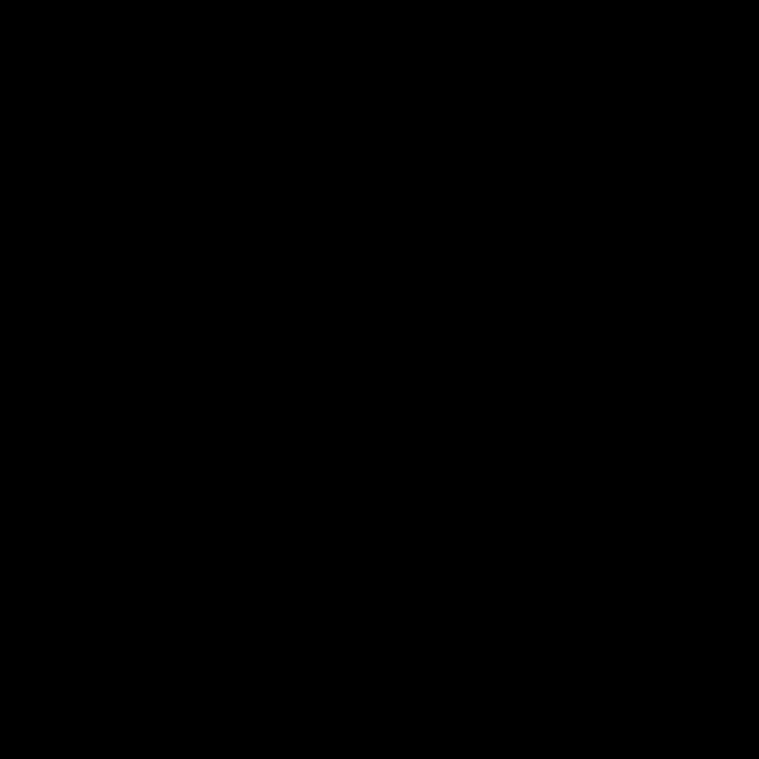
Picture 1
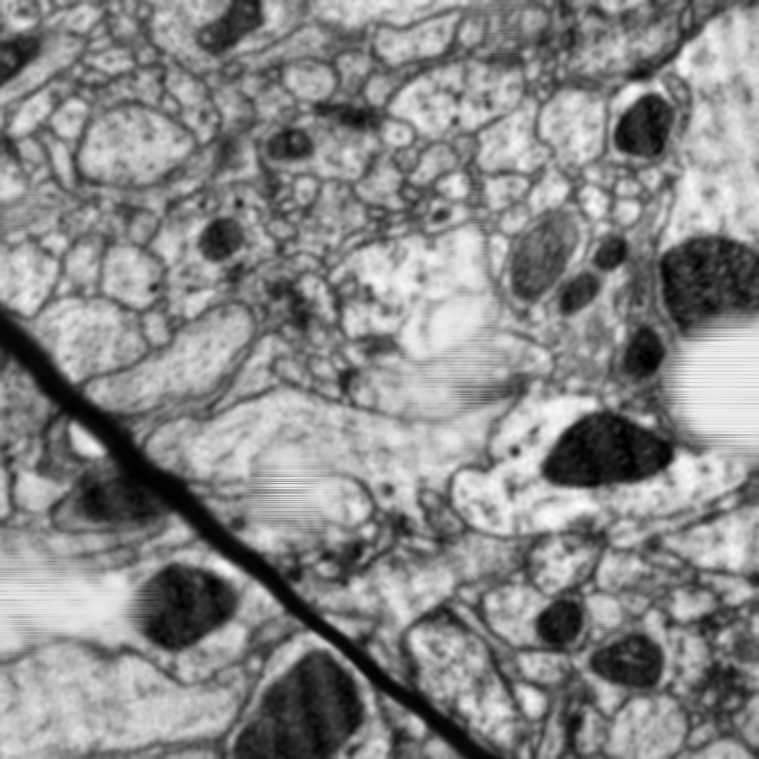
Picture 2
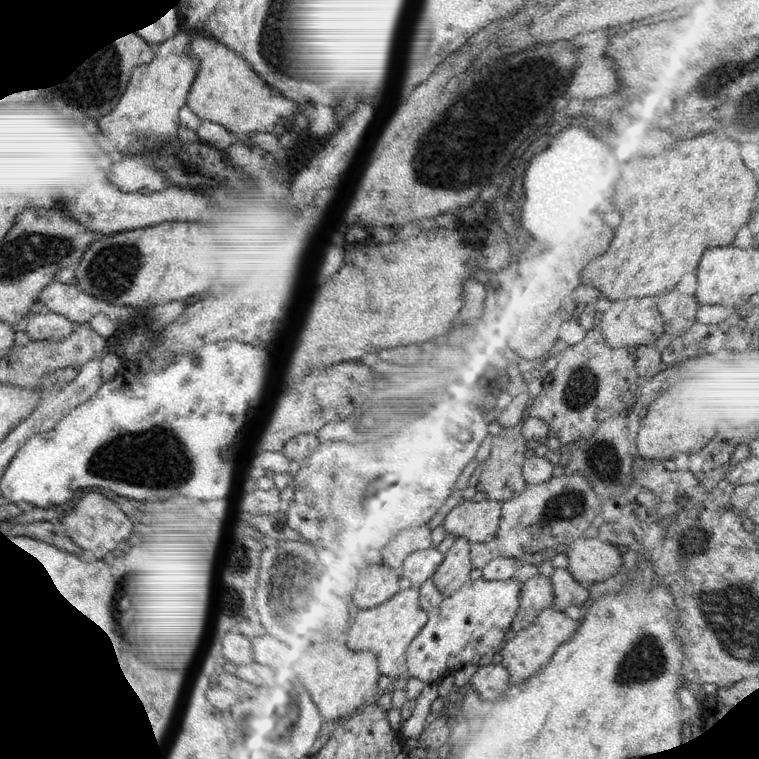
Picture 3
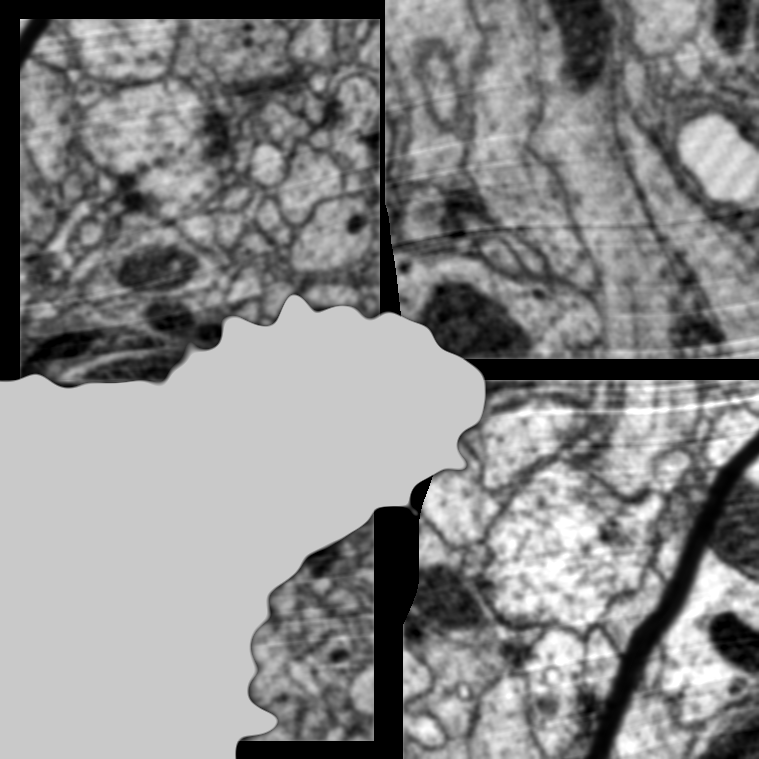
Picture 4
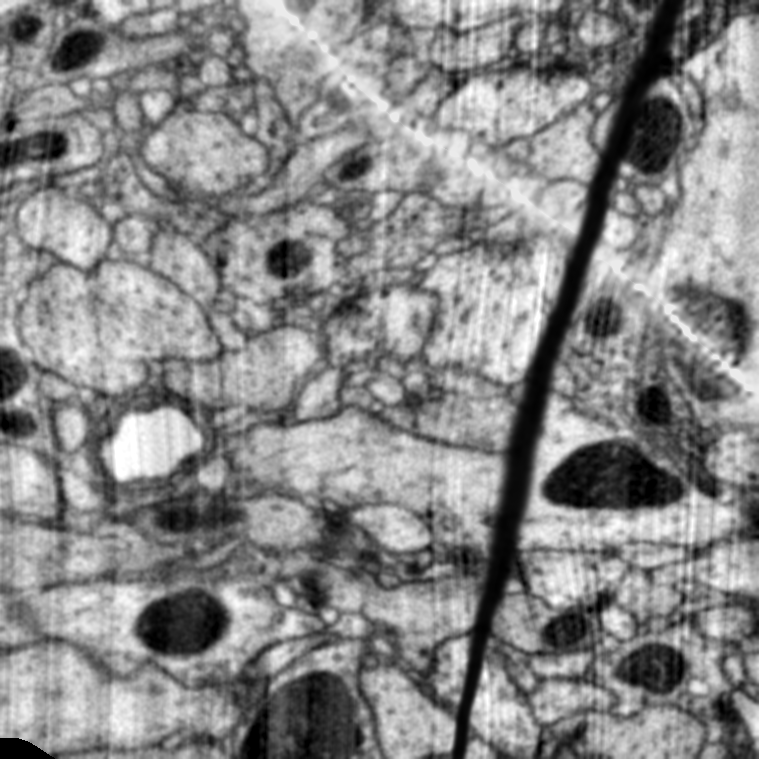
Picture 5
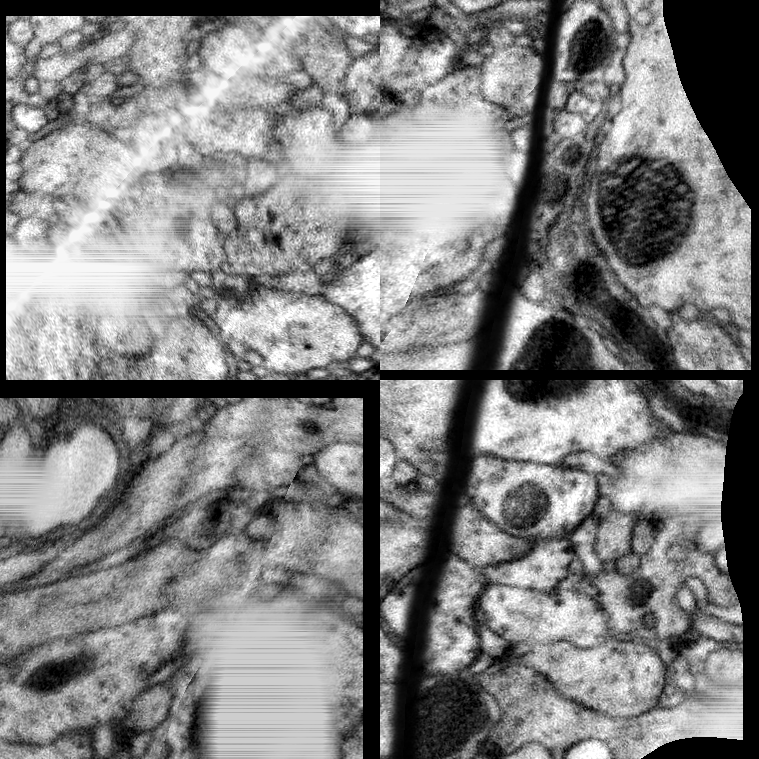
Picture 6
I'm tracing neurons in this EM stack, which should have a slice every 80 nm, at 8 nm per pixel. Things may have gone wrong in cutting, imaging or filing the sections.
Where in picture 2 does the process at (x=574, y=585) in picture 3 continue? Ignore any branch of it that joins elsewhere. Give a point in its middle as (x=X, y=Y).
(x=355, y=68)

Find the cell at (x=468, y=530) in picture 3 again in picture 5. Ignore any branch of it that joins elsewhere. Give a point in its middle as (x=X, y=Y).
(x=460, y=186)

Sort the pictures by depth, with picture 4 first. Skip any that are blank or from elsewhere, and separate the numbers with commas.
4, 6, 5, 2, 3

